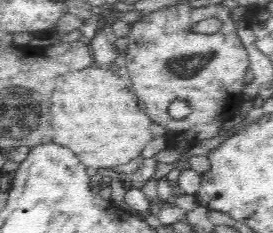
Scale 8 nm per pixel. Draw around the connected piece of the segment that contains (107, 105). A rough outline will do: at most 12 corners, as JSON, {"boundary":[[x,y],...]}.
{"boundary":[[119,74],[55,80],[55,143],[91,172],[140,156],[151,120]]}

